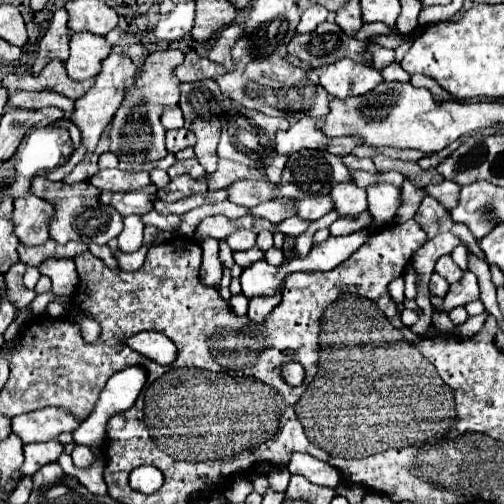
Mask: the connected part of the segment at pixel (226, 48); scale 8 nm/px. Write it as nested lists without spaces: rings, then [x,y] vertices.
[[[231,24],[227,28],[223,28],[215,40],[215,44],[211,46],[207,58],[225,66],[229,72],[235,68],[233,58],[231,58],[231,48],[233,44],[243,36],[243,28],[237,28],[237,24]]]

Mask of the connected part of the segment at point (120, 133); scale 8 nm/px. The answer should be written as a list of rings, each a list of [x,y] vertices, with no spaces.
[[[157,50],[149,54],[143,62],[143,68],[137,72],[133,86],[125,90],[125,100],[117,114],[113,116],[111,130],[109,130],[109,140],[111,146],[109,150],[117,154],[119,160],[129,160],[129,162],[153,162],[161,160],[167,156],[165,148],[165,128],[161,124],[161,112],[165,108],[173,108],[179,102],[179,86],[181,82],[177,76],[173,76],[175,68],[183,62],[183,52],[181,50]]]

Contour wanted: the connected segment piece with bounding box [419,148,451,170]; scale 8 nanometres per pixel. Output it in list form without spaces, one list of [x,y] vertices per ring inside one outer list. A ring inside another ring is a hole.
[[[447,148],[447,150],[443,150],[443,152],[437,152],[437,154],[431,154],[431,156],[423,156],[421,160],[419,160],[419,166],[421,168],[435,168],[441,160],[445,160],[445,156],[447,156],[447,152],[449,152],[451,148]]]

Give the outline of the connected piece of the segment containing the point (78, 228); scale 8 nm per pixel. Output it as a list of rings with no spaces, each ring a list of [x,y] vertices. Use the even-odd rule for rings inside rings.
[[[35,176],[33,184],[29,188],[35,196],[47,200],[55,208],[55,216],[49,222],[49,236],[51,240],[65,244],[71,240],[81,240],[85,244],[109,244],[109,240],[117,238],[123,230],[123,216],[113,210],[111,206],[105,206],[99,202],[99,190],[93,188],[89,182],[77,182],[73,186],[67,186],[63,182],[51,182],[45,176]]]

